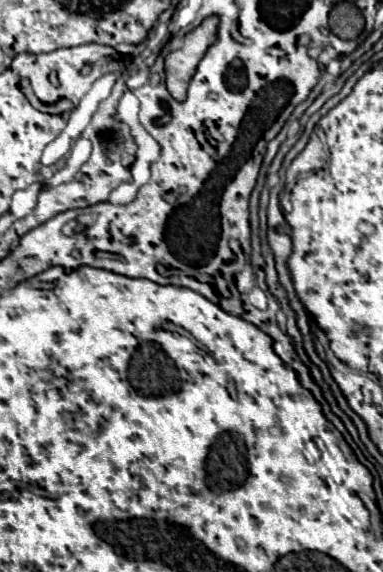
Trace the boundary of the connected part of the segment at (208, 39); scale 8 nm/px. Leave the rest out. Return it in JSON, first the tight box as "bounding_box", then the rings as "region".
{"bounding_box":[165,17,219,101],"region":[[[207,17],[199,27],[185,35],[183,47],[171,51],[165,57],[165,75],[167,75],[167,91],[175,101],[185,101],[187,85],[195,75],[195,69],[207,49],[217,41],[217,25],[219,17]]]}

